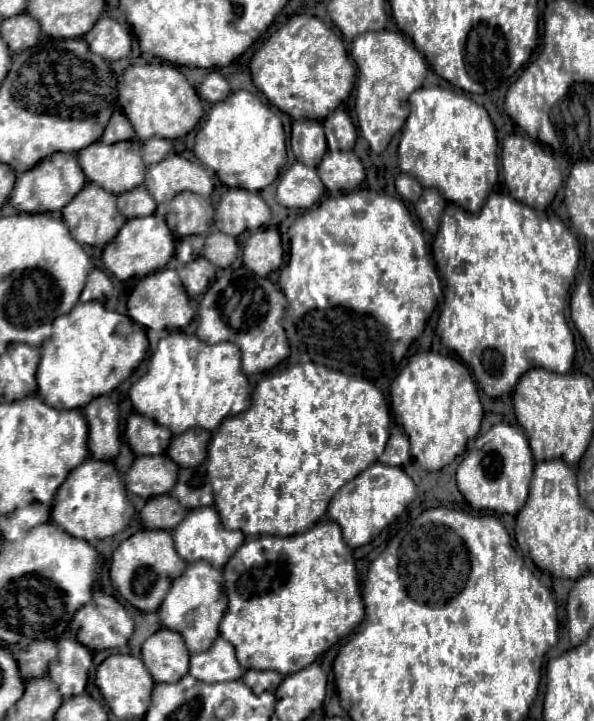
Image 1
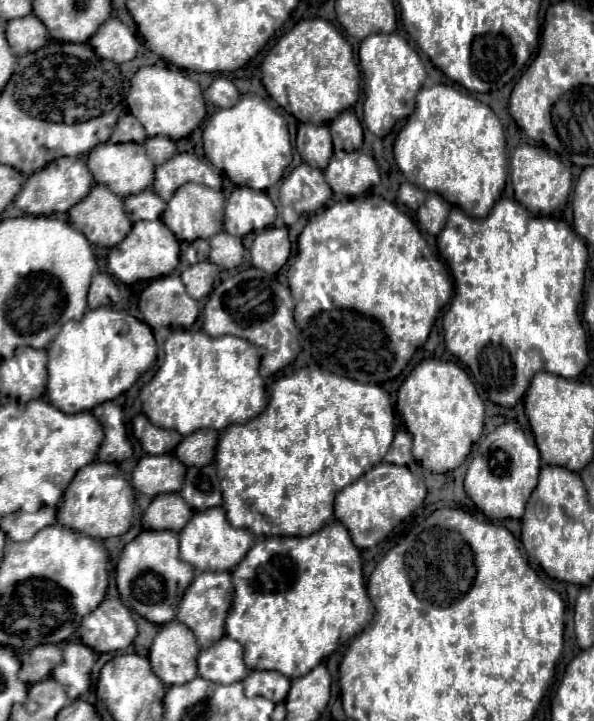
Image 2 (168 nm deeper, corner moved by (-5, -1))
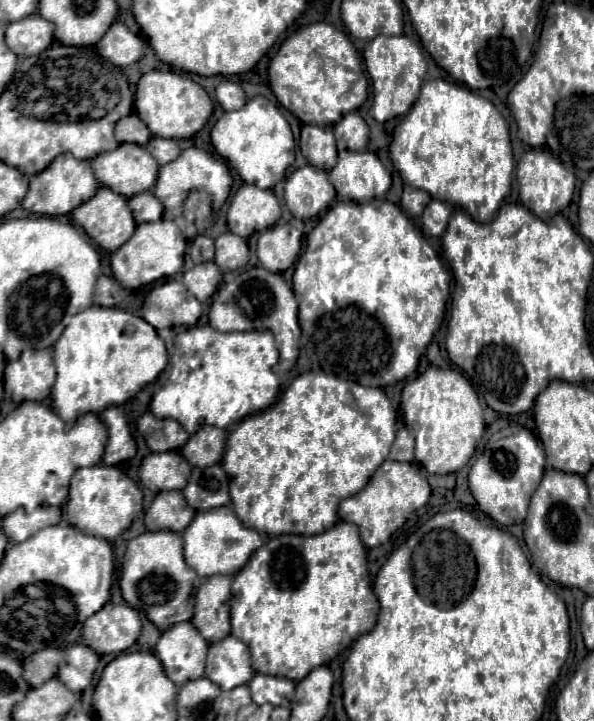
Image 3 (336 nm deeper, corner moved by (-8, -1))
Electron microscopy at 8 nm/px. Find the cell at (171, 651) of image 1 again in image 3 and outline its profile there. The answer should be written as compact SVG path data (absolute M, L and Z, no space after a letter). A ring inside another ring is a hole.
M179 622L171 628L167 628L157 646L155 646L155 656L161 660L163 664L163 670L167 674L169 680L173 680L177 686L185 684L187 680L197 680L203 676L205 672L205 658L207 658L207 640L203 640L197 632L197 628L191 624L191 622Z

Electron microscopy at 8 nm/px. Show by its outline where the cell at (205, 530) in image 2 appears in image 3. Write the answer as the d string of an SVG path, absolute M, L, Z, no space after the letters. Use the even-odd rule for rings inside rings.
M229 506L197 512L195 520L185 528L183 540L185 540L183 554L187 564L195 568L195 572L203 578L213 574L225 574L225 576L237 574L247 564L251 554L263 544L261 536L253 528L243 526Z

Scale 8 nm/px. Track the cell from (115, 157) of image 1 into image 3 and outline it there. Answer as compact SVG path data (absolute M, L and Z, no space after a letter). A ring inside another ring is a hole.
M121 144L115 150L101 152L91 160L91 166L103 186L125 198L151 190L159 170L157 160L139 144Z

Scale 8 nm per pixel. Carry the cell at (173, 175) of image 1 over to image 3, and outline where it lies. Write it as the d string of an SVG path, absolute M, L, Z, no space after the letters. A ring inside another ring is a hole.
M191 146L191 148L183 150L177 160L159 168L159 178L155 184L155 196L159 196L159 200L163 200L167 214L171 214L173 218L179 218L179 208L183 206L183 200L185 200L189 190L203 188L205 192L211 192L211 196L215 200L215 212L217 212L223 206L223 202L227 200L231 184L233 184L233 178L229 174L227 164L221 158L215 158L213 154Z

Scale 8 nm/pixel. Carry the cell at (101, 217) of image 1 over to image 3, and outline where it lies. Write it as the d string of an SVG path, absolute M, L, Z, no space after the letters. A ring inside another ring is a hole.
M103 186L91 200L79 204L79 208L71 212L71 218L93 242L109 252L123 246L135 232L135 220L127 208L127 200Z

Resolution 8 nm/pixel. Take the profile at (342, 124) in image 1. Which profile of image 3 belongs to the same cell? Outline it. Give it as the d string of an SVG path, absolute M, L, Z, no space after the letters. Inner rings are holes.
M349 112L347 116L343 116L343 120L337 122L333 130L335 130L335 138L345 142L347 150L363 152L367 148L369 128L367 128L365 120L357 112Z

